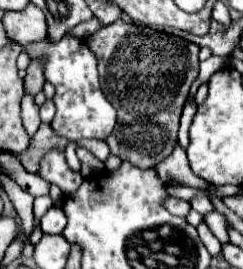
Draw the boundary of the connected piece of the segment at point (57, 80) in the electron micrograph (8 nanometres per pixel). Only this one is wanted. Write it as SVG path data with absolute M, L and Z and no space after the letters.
M66 34L62 40L52 42L50 38L26 44L24 46L30 60L42 60L44 78L56 86L54 104L56 104L56 116L52 120L52 130L58 132L58 136L64 136L68 140L80 140L80 138L98 138L106 140L116 124L116 110L108 104L100 90L98 82L98 58L90 52L84 38L76 38Z

